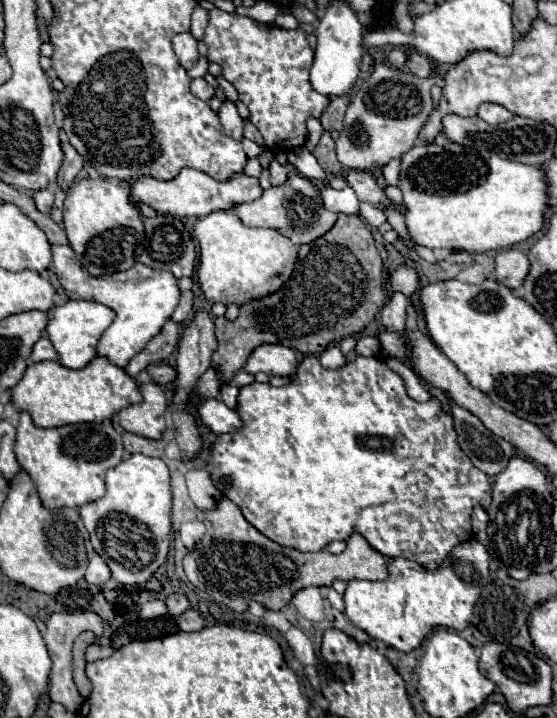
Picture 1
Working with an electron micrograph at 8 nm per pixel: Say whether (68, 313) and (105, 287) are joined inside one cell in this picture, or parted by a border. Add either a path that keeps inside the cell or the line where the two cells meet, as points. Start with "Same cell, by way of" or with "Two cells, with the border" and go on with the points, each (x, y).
Two cells, with the border (67, 299), (99, 302), (99, 304), (104, 304), (115, 312), (113, 323), (99, 338), (96, 347), (97, 356)

